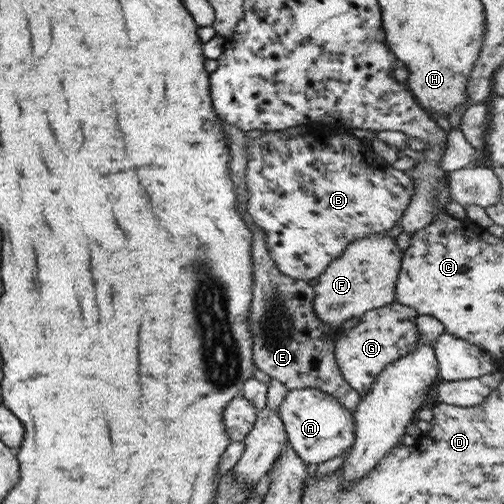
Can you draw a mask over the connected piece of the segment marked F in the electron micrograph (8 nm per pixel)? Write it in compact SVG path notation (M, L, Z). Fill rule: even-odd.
M386 234L370 235L351 242L343 253L317 276L317 284L312 287L312 308L315 316L327 326L331 326L331 329L338 331L345 320L360 317L368 310L393 303L394 284L397 282L401 256L402 252L397 248L395 238Z

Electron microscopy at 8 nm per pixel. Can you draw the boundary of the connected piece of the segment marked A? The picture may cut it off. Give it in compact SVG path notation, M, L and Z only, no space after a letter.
M313 388L288 390L279 405L279 418L289 446L304 464L321 464L343 452L348 452L354 441L352 413L327 393Z

